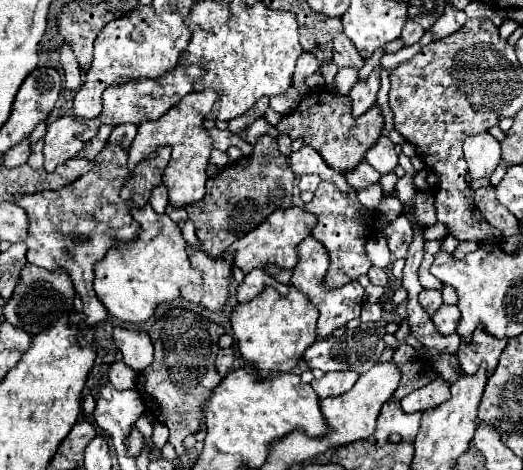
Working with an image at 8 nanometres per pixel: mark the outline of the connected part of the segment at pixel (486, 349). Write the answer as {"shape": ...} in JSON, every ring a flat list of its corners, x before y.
{"shape":[[476,330,470,346,462,342,458,348,456,356,460,360,460,368,464,370,464,374,476,374,478,368,486,364,486,372,490,376,498,366,498,358,506,348,506,342,506,338,490,338,490,334,482,334,482,330]]}

